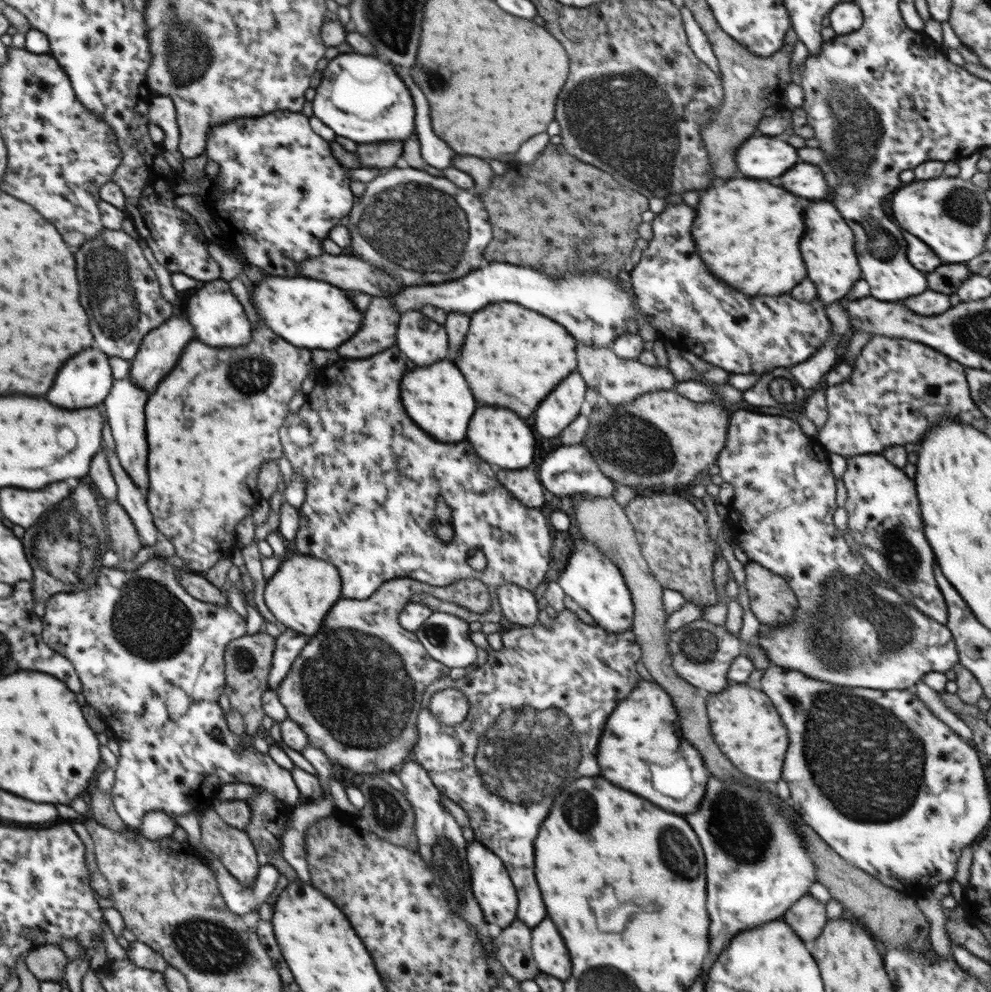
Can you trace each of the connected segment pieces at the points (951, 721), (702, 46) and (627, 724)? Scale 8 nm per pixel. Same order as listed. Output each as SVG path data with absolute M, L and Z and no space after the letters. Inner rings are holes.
M920 680L912 687L912 691L932 711L933 715L944 721L958 736L964 739L972 739L972 730L960 717L945 707L936 690L932 690Z
M684 5L681 9L681 15L692 53L710 69L714 70L718 76L721 76L719 62L716 55L714 55L711 43L708 41L706 33L701 29L701 26L695 21L692 11Z
M641 680L636 688L616 705L610 718L606 721L606 730L600 738L600 748L598 748L598 764L600 764L600 774L604 778L608 778L612 784L622 786L622 788L650 800L652 804L660 806L666 812L674 812L674 814L684 817L699 809L702 798L706 794L708 772L704 768L704 762L702 762L702 756L698 754L698 750L690 742L686 742L686 738L682 736L679 717L672 697L658 683ZM658 770L662 776L660 786L664 786L664 790L656 788L656 784L654 784L654 776L658 774Z

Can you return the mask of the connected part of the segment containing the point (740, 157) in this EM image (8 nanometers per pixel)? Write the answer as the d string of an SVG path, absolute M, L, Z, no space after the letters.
M760 134L746 139L735 154L738 174L742 172L746 178L776 178L792 168L796 160L794 146Z

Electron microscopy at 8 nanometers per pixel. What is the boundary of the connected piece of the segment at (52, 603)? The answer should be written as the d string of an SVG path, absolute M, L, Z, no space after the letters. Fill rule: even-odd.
M162 557L149 559L148 562L142 564L140 569L136 570L119 570L102 566L95 573L97 579L90 592L84 594L82 592L58 593L45 602L46 613L42 621L44 622L44 641L55 651L58 651L58 654L65 655L75 664L77 674L81 677L83 687L81 692L85 696L86 702L98 710L99 716L113 732L113 738L120 746L120 757L117 758L117 766L113 769L115 779L109 795L118 816L125 822L126 826L134 829L139 828L142 817L147 812L164 811L170 816L182 816L182 814L188 814L192 810L203 812L213 803L214 792L222 785L230 783L251 784L269 791L270 794L292 807L299 804L300 791L292 773L278 766L278 763L274 762L270 755L260 753L254 747L243 749L238 746L238 736L228 730L226 720L224 720L224 712L218 706L218 698L224 692L224 651L229 642L246 634L246 620L234 608L230 608L229 604L217 605L194 598L180 583L178 576L181 572L180 568L168 566ZM215 728L221 731L221 741L216 740L213 736Z

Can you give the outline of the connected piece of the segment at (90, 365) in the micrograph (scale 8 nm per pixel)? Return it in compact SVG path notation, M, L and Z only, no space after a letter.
M84 349L76 354L76 358L70 358L66 366L62 366L62 374L58 374L58 382L54 382L54 390L50 390L50 402L64 410L86 409L105 403L113 389L115 376L109 355L105 351Z

